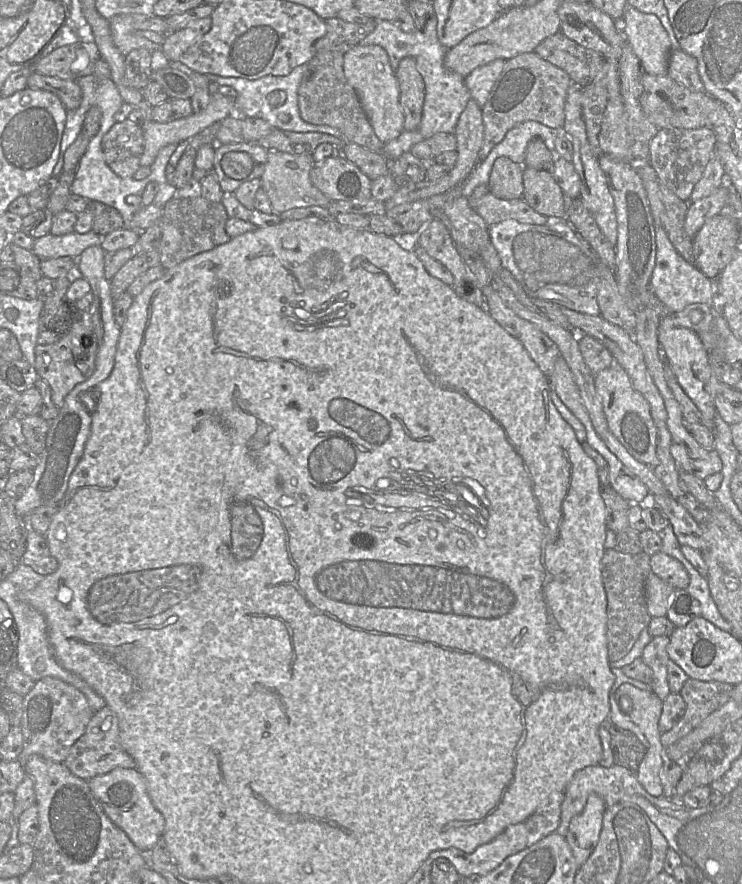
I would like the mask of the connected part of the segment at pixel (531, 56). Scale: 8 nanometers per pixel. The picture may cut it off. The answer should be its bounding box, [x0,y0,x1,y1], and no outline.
[479,52,572,161]

